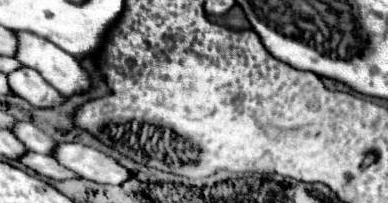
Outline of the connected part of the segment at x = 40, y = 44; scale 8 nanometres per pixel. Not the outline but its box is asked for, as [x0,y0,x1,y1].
[16,31,92,97]

